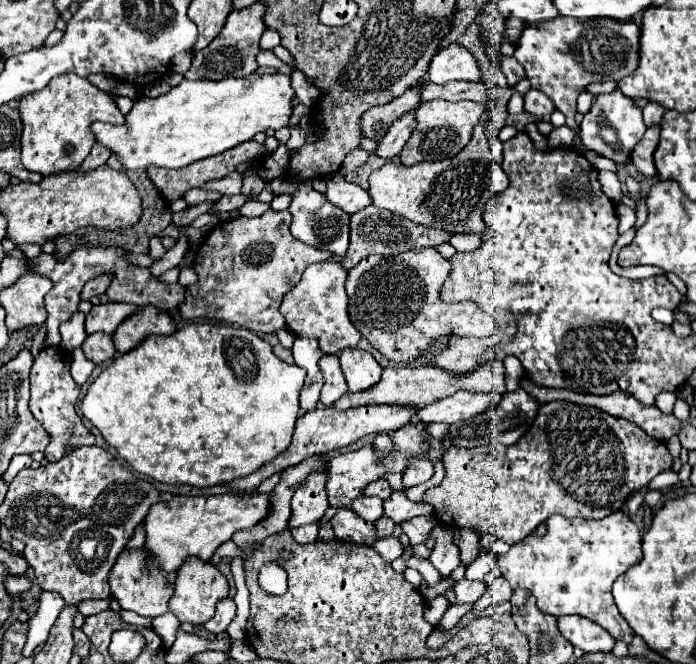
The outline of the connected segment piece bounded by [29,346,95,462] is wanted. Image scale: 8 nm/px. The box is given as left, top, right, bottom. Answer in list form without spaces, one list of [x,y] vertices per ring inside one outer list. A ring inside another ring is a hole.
[[[45,346],[35,358],[35,364],[31,368],[29,408],[33,416],[43,424],[47,434],[51,436],[51,442],[44,451],[45,460],[49,462],[57,462],[67,454],[67,450],[95,444],[95,436],[83,426],[81,418],[75,412],[75,402],[79,398],[79,386],[73,382],[69,366],[71,366],[69,350],[63,350],[61,346]]]

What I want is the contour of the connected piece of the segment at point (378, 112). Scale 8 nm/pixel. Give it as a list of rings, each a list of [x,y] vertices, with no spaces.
[[[409,88],[405,94],[393,98],[389,104],[385,106],[375,106],[373,110],[369,110],[363,120],[361,120],[361,132],[363,136],[377,140],[381,138],[381,134],[385,134],[385,130],[399,120],[403,114],[415,110],[421,104],[421,88]]]

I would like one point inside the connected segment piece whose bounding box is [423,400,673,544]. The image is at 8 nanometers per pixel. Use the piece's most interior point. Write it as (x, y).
(575, 461)

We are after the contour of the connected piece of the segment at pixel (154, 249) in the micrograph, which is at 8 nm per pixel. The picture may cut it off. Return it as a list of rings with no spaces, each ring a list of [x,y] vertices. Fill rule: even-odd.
[[[154,236],[149,241],[149,256],[154,260],[154,262],[159,261],[166,252],[166,249],[161,244],[160,238]]]

